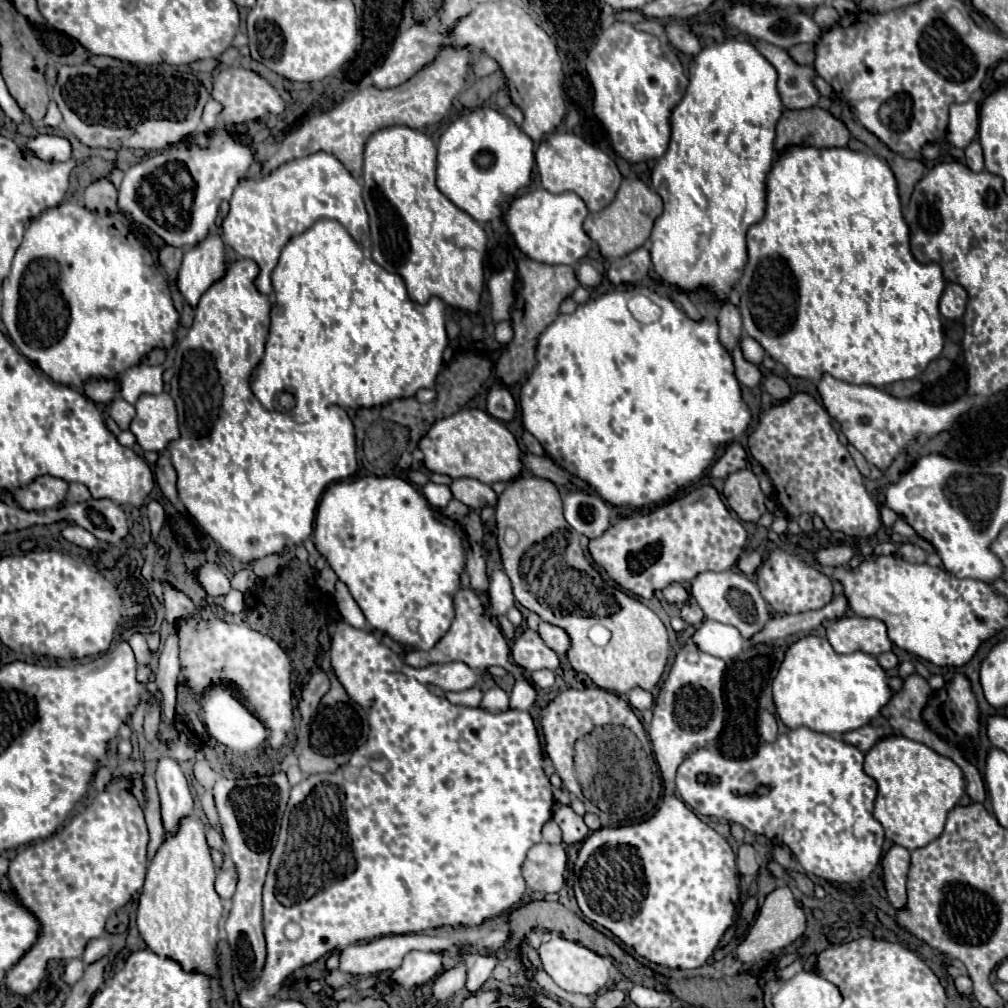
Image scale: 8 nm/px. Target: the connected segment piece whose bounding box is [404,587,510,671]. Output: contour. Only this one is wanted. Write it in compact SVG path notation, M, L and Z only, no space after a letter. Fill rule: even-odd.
M462 587L458 591L458 595L454 597L454 605L456 605L456 617L448 629L448 633L430 649L430 651L422 651L416 649L412 653L404 655L404 661L412 667L424 667L424 665L432 665L432 663L452 663L452 661L462 661L468 667L472 667L474 671L484 671L492 665L508 665L510 659L510 647L508 641L504 639L498 621L490 619L488 615L488 603L472 589L472 587Z

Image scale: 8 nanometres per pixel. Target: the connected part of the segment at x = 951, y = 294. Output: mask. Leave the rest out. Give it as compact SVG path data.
M948 283L940 297L938 309L946 319L960 319L966 311L966 301L968 293L964 291L964 287L960 287L958 283Z

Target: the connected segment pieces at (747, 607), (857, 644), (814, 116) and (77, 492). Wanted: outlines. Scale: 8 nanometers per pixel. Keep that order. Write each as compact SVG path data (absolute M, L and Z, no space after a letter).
M722 571L722 573L698 573L694 581L690 583L690 595L696 599L700 609L704 611L706 619L714 619L720 623L730 623L738 627L744 639L758 633L758 629L764 627L764 623L770 619L770 609L764 597L758 591L758 585L750 581L748 577L740 575L738 571Z
M840 617L830 621L826 637L838 653L864 651L868 655L878 655L892 649L886 625L874 617Z
M784 109L776 125L776 151L788 145L846 147L848 127L826 109Z
M70 483L70 489L68 489L68 497L66 501L68 503L80 503L80 501L88 501L90 499L90 491L86 485L80 485L80 483Z

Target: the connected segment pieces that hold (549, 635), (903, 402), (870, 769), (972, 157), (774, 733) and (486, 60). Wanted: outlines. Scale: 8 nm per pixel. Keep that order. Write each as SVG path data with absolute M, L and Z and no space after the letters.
M540 621L538 623L538 633L540 633L540 639L544 641L544 645L548 645L552 651L556 651L558 657L566 655L568 647L570 647L570 639L568 639L568 635L566 635L564 629Z
M828 373L820 377L816 389L822 397L824 409L842 425L842 433L846 435L848 443L852 443L866 457L866 461L876 465L878 469L886 469L892 459L898 453L906 451L920 433L926 433L930 437L938 435L940 431L950 429L950 425L970 409L970 405L962 401L950 405L926 405L914 399L894 399L878 387L852 385Z
M888 735L876 741L864 755L864 773L878 783L874 817L882 823L890 841L910 851L940 837L948 811L960 801L966 787L964 773L952 759L904 735Z
M976 139L966 147L966 165L968 165L972 171L982 171L982 169L984 169L982 147L980 147L980 143L978 143Z
M762 709L759 713L758 732L766 743L776 741L776 737L778 737L778 723L776 723L776 717L770 715L765 709Z
M480 57L480 59L472 65L472 69L474 69L474 75L476 75L476 77L486 77L486 75L498 71L498 65L496 65L496 61L490 59L490 57Z

